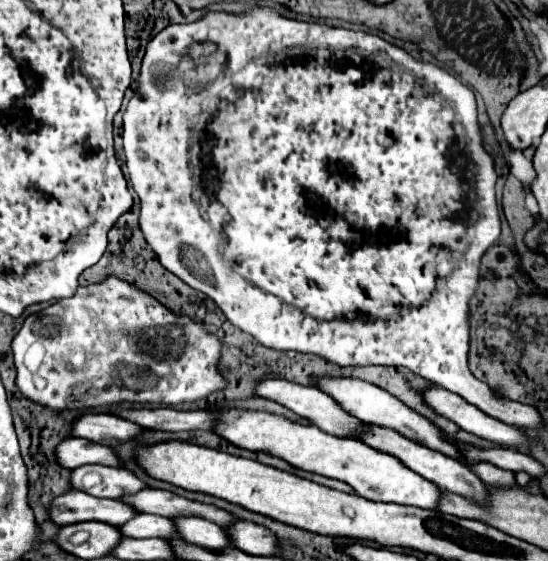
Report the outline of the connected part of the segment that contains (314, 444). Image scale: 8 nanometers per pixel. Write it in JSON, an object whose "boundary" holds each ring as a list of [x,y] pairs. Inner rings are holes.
{"boundary":[[[218,408],[214,412],[214,434],[222,440],[250,450],[250,452],[264,452],[288,462],[294,468],[314,472],[320,476],[336,478],[350,484],[358,496],[378,502],[394,502],[418,508],[436,508],[440,500],[440,488],[424,478],[418,478],[412,470],[406,470],[398,458],[390,458],[378,450],[370,450],[366,444],[350,438],[340,438],[322,432],[314,424],[298,424],[284,416],[260,412],[260,410],[244,410],[244,408]]]}

